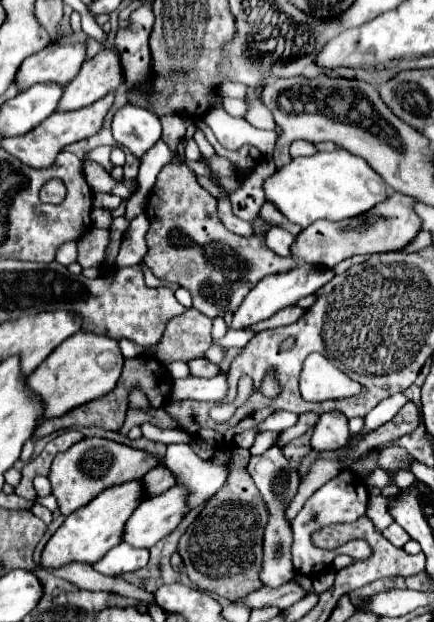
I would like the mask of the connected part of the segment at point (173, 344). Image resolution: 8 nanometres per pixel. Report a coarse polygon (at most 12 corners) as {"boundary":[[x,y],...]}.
{"boundary":[[191,307],[171,317],[159,343],[161,363],[203,357],[211,319]]}

